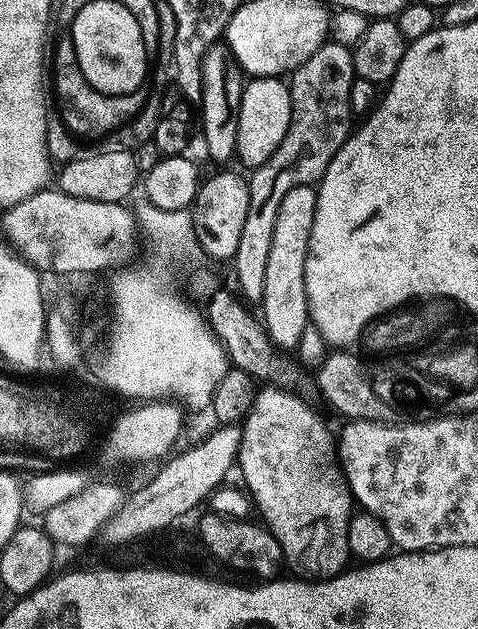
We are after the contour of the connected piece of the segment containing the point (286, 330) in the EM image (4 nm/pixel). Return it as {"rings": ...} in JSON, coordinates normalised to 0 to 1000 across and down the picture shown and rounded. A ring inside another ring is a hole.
{"rings":[[[626,294],[584,320],[584,339],[575,339],[575,370],[567,375],[567,402],[559,409],[559,440],[550,447],[550,472],[542,488],[554,499],[550,520],[563,525],[563,539],[579,552],[621,552],[634,536],[636,520],[651,514],[646,480],[638,464],[638,417],[651,383],[651,358],[659,358],[659,326],[663,299],[655,294]]]}

